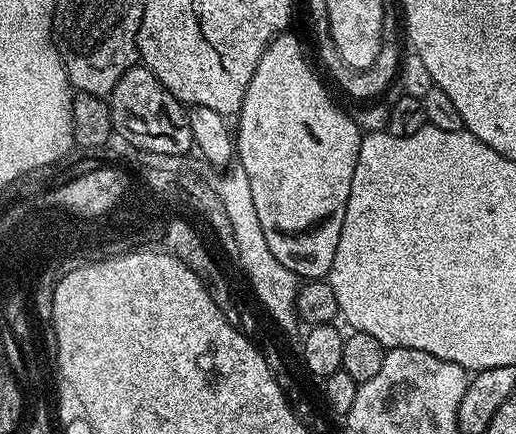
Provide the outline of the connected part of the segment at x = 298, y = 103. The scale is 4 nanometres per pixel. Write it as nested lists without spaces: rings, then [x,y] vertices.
[[[283,32],[274,37],[268,44],[264,56],[260,56],[260,64],[256,64],[256,72],[252,72],[252,84],[248,84],[248,92],[244,92],[244,104],[236,115],[236,162],[243,166],[248,174],[249,187],[252,188],[253,205],[256,208],[257,219],[264,230],[276,259],[290,269],[299,279],[322,280],[329,275],[332,260],[336,257],[336,244],[340,244],[340,228],[344,228],[344,208],[348,208],[348,192],[352,192],[352,172],[356,172],[356,156],[360,152],[364,134],[353,122],[351,115],[342,111],[328,95],[322,94],[322,82],[314,75],[312,67],[306,63],[302,55],[302,46],[294,32]]]

